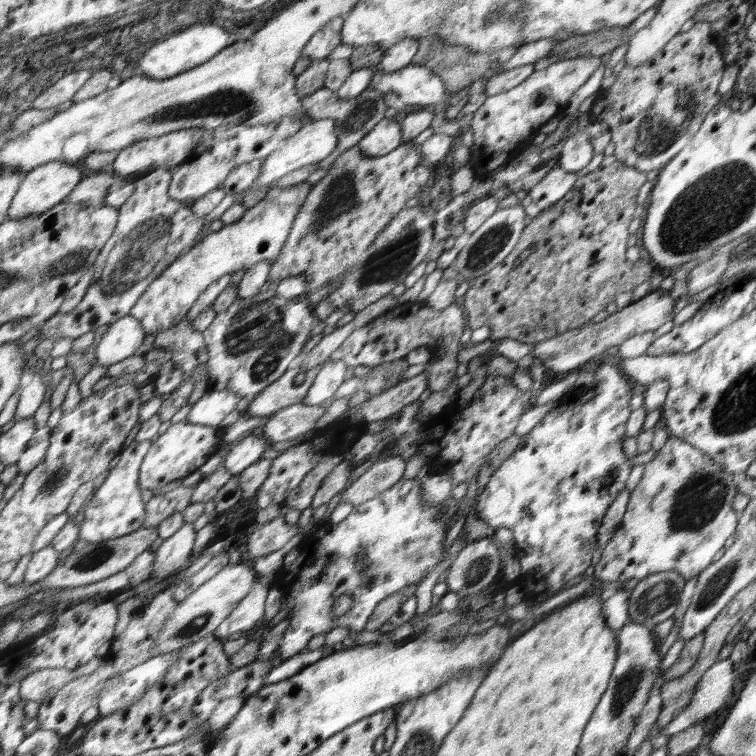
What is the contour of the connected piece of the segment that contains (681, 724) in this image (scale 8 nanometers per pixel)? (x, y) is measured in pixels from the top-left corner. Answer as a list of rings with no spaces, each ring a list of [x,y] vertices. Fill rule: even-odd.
[[[730,657],[717,660],[710,666],[698,680],[696,690],[685,710],[674,716],[674,720],[658,732],[658,737],[664,740],[662,742],[658,740],[658,744],[654,744],[654,750],[662,748],[668,742],[666,738],[680,734],[692,724],[695,725],[698,720],[715,713],[730,697],[733,697],[736,685],[736,676],[733,672],[734,663]]]

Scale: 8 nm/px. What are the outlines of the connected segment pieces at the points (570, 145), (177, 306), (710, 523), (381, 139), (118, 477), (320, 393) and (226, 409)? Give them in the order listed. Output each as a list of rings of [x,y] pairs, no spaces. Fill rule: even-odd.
[[[584,129],[568,136],[558,159],[558,164],[564,171],[576,172],[591,162],[595,154],[591,143],[592,137],[593,135]]]
[[[304,183],[287,187],[268,190],[266,198],[252,208],[246,209],[246,214],[240,220],[236,220],[230,225],[209,232],[196,246],[192,246],[183,252],[163,273],[148,287],[146,294],[140,298],[138,304],[133,308],[131,315],[136,316],[144,326],[147,336],[158,336],[164,330],[176,326],[182,319],[186,318],[199,296],[211,286],[218,282],[220,278],[228,273],[238,270],[248,270],[254,267],[256,263],[264,259],[270,259],[270,264],[279,258],[280,251],[284,248],[291,234],[291,228],[294,226],[295,219],[299,211],[303,208],[307,196],[311,193],[311,185]]]
[[[670,436],[667,442],[656,451],[654,458],[650,460],[644,466],[644,473],[642,474],[641,480],[638,485],[632,490],[630,501],[628,502],[627,512],[622,518],[621,525],[617,529],[617,532],[612,536],[612,539],[608,542],[608,545],[603,549],[602,559],[595,566],[594,577],[598,580],[605,582],[616,582],[616,581],[630,581],[633,578],[644,579],[648,576],[667,571],[678,572],[685,581],[688,581],[694,576],[698,577],[700,572],[705,571],[708,567],[711,567],[712,558],[716,556],[716,552],[726,544],[726,540],[738,532],[738,514],[734,510],[734,503],[736,495],[736,483],[734,480],[734,474],[724,472],[724,467],[721,464],[716,463],[712,460],[708,453],[700,451],[695,445],[685,441],[682,438]]]
[[[384,117],[360,142],[359,150],[365,157],[385,156],[395,150],[402,142],[401,122]]]
[[[151,439],[140,442],[134,440],[114,463],[104,484],[86,506],[85,521],[81,525],[81,540],[89,544],[101,544],[106,540],[129,536],[145,528],[144,522],[148,519],[148,504],[144,502],[140,474],[154,443]]]
[[[343,360],[324,363],[322,370],[316,374],[314,382],[310,385],[310,390],[301,403],[310,406],[325,403],[346,380],[346,368],[346,363]]]
[[[208,390],[197,402],[193,404],[184,421],[192,424],[218,426],[222,419],[236,410],[238,402],[248,400],[231,390]]]

